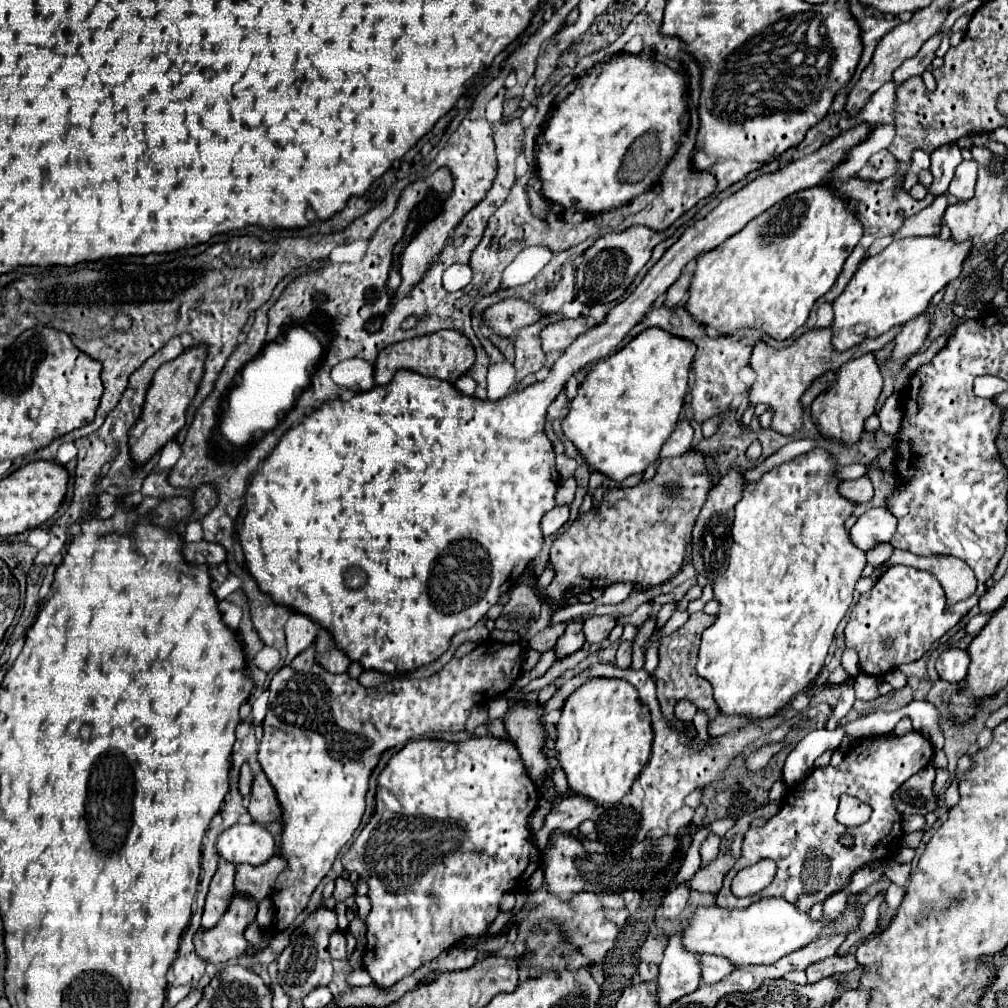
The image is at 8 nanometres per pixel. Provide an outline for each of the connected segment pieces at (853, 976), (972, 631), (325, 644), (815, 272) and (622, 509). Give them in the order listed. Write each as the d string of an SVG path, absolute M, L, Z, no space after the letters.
M859 964L852 972L834 974L841 987L835 996L835 1000L839 999L846 990L856 989L858 987L862 971L863 968Z
M995 611L988 614L979 613L975 617L971 618L965 626L967 635L976 636L994 613Z
M326 630L318 632L314 646L316 646L316 662L324 664L324 668L328 668L328 672L340 674L340 672L348 670L348 666L350 666L348 656L336 648L336 644L332 642L332 636Z
M828 186L800 190L750 220L750 224L746 224L738 234L722 242L718 248L696 258L686 310L694 322L710 326L720 334L736 334L742 328L756 328L782 342L808 320L814 302L832 288L844 260L850 256L860 238L862 224L858 216L848 212L846 202L836 198Z
M688 452L678 458L662 458L658 472L652 480L640 484L638 488L608 488L598 512L588 512L580 516L560 538L554 540L550 552L550 564L556 570L556 582L546 588L548 598L554 604L564 600L566 588L606 588L618 582L634 582L638 588L658 586L670 580L684 564L684 554L688 552L692 540L692 526L700 508L710 492L710 474L706 470L704 458L696 452Z

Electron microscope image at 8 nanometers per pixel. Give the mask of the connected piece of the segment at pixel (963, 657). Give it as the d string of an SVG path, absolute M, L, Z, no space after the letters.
M948 648L936 660L936 672L946 682L960 684L968 672L970 656L962 648Z

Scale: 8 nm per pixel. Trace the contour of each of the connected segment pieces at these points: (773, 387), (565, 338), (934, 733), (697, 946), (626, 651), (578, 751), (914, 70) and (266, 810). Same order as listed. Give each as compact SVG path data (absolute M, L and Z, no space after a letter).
M824 328L824 330L812 330L802 334L792 346L776 350L764 342L758 342L754 346L752 358L750 358L750 366L756 372L756 382L750 386L748 390L748 400L752 406L756 406L758 402L766 404L772 410L772 430L780 432L782 436L790 436L794 432L798 432L802 428L802 394L810 388L810 384L822 376L828 370L838 370L842 364L846 364L852 358L862 356L864 352L876 352L880 348L884 348L888 342L894 340L894 336L900 332L900 328L892 328L890 332L886 332L884 336L878 336L874 340L864 340L860 346L854 346L848 352L836 352L830 344L830 336L832 330Z
M586 316L570 320L564 318L556 324L550 324L542 330L542 348L544 352L564 352L580 334L590 330L594 322Z
M922 700L922 702L910 702L906 708L906 714L912 718L914 730L924 734L936 750L942 750L944 746L944 736L938 726L938 710L934 704Z
M764 898L750 904L744 910L728 910L718 906L700 906L680 928L684 950L692 954L724 956L734 966L760 966L774 964L778 958L804 948L826 934L850 934L860 926L860 914L854 908L846 908L834 922L812 922L806 912L800 912L784 898Z
M620 642L618 652L616 652L616 666L628 668L630 662L632 662L632 642Z
M592 678L566 700L556 732L554 748L570 790L600 808L614 806L628 794L650 758L654 738L650 712L640 702L636 688L626 680L606 678Z
M944 34L932 36L932 38L922 46L922 50L920 50L914 58L906 60L906 62L894 72L892 80L894 80L896 84L902 84L904 80L908 80L908 78L912 78L912 76L920 76L920 74L932 64L932 60L934 60L934 56L936 56L936 50L938 50L938 46L940 46L942 36L944 36Z
M256 770L256 774L254 774L248 812L254 818L254 822L258 822L258 824L280 820L280 806L274 796L274 788L270 786L270 782L262 770Z

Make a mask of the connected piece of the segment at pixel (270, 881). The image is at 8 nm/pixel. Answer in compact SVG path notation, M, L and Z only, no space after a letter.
M272 856L266 864L260 866L248 866L240 864L236 866L236 882L234 892L240 896L248 896L256 904L270 896L272 886L280 874L280 870L286 868L286 862L280 856Z

